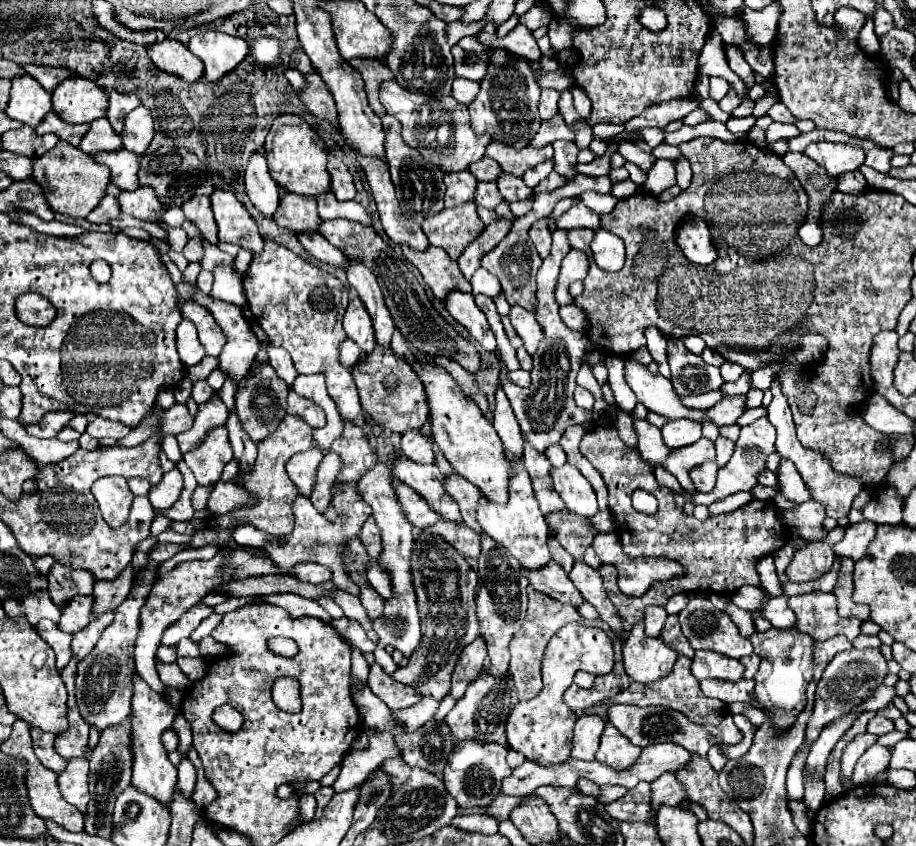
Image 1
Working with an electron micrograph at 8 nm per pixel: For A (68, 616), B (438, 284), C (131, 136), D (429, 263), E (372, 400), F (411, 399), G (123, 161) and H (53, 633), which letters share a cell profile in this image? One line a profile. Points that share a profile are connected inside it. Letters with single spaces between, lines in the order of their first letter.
A
B D
C
E F
G
H

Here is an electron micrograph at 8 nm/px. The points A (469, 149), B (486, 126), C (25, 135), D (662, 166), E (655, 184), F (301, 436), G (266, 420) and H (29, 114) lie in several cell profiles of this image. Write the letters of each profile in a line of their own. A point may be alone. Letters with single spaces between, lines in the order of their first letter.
A
B
C
D E
F
G
H

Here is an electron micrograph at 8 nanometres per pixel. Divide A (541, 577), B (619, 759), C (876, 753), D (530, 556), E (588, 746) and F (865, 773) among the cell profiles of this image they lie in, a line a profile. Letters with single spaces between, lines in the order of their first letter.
A
B
C F
D
E

